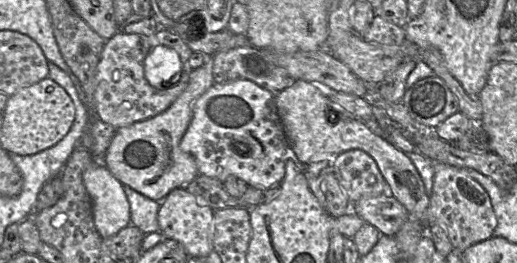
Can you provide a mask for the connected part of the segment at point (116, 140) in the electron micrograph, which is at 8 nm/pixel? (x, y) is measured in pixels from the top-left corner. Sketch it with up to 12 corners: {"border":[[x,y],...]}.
{"border":[[209,57],[168,109],[116,129],[102,158],[160,202],[199,175],[179,144],[214,83]]}

